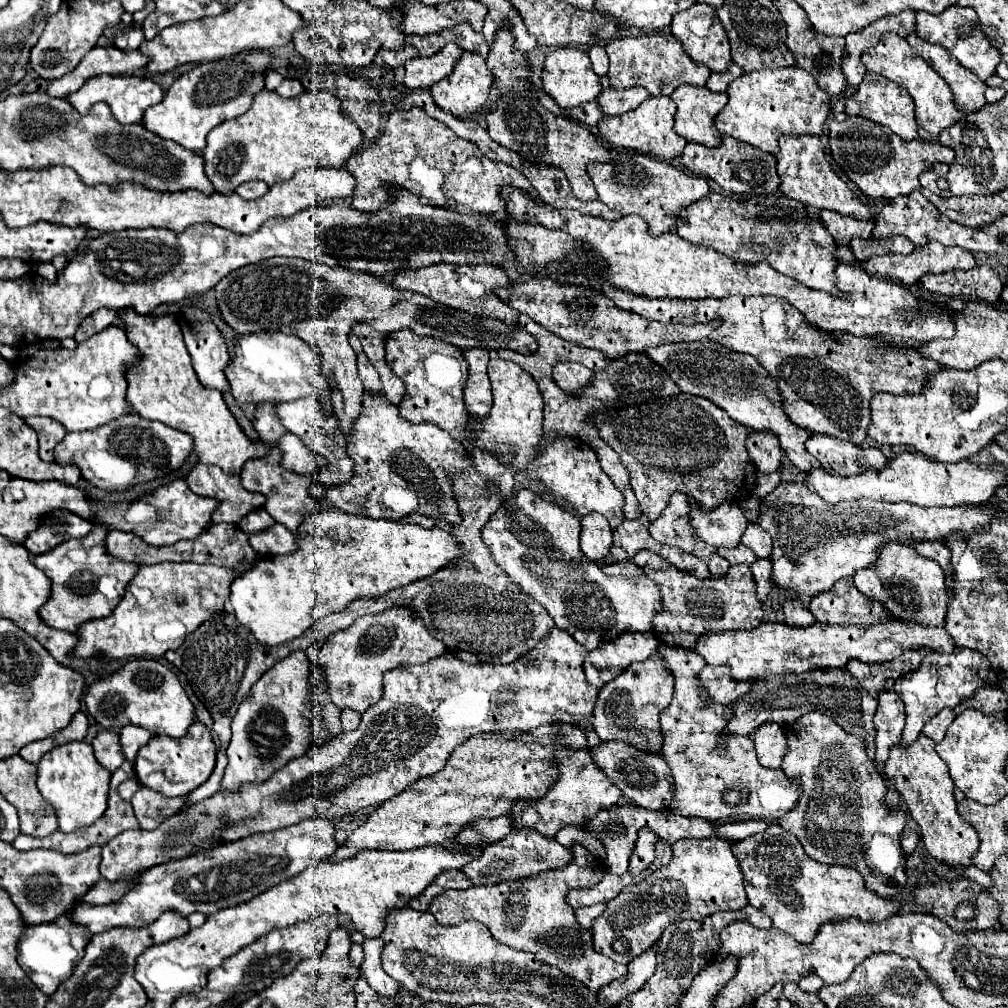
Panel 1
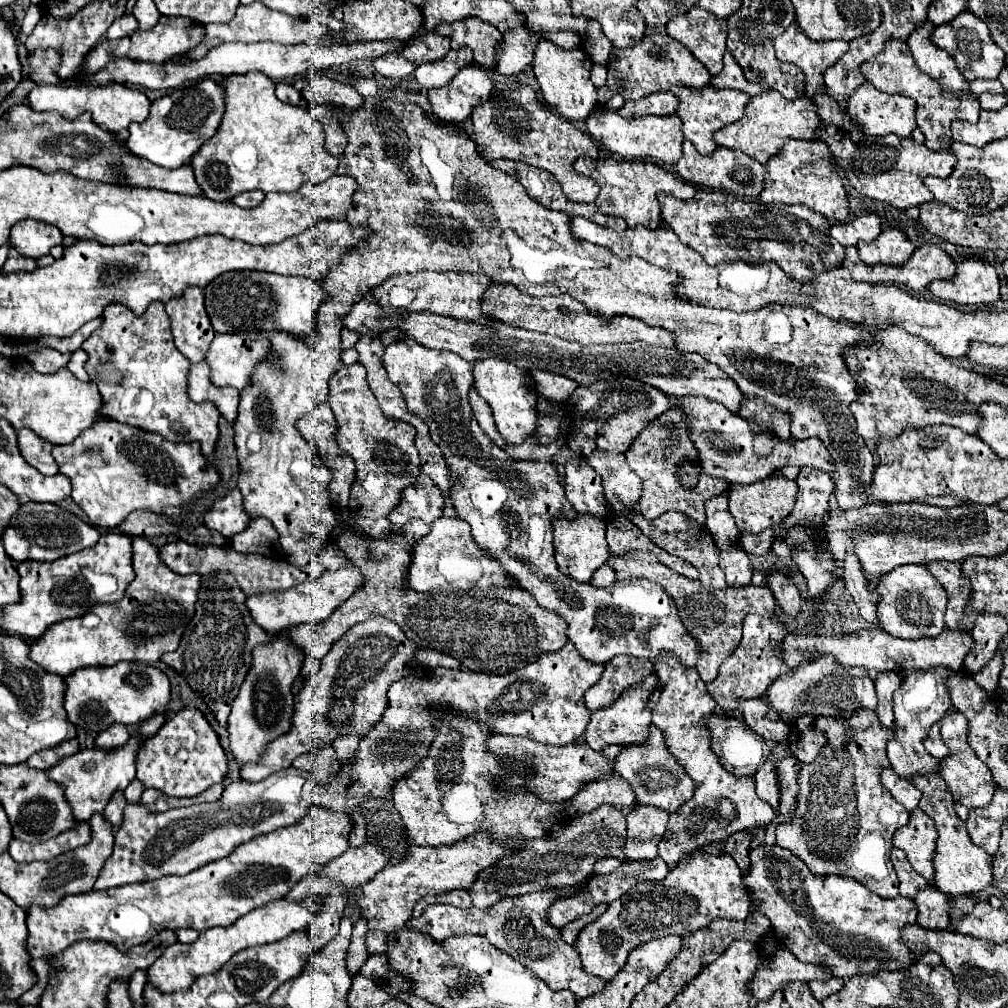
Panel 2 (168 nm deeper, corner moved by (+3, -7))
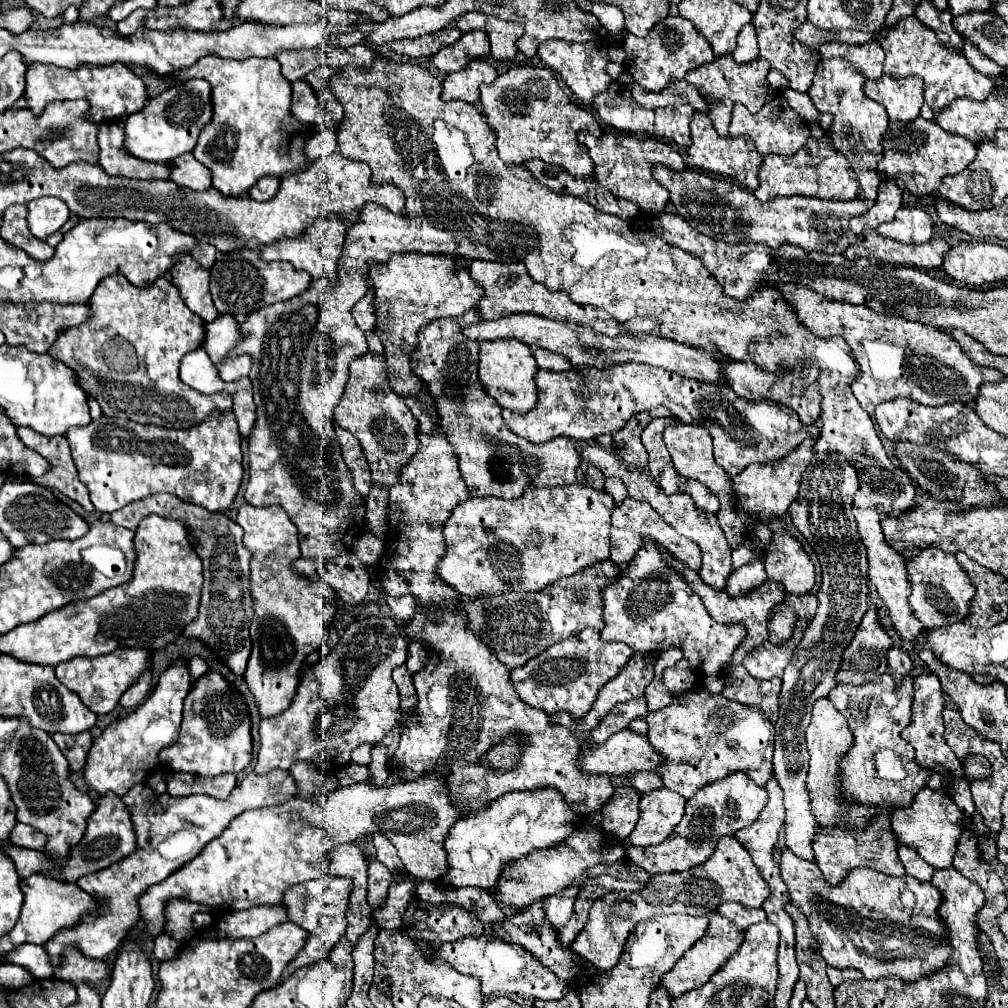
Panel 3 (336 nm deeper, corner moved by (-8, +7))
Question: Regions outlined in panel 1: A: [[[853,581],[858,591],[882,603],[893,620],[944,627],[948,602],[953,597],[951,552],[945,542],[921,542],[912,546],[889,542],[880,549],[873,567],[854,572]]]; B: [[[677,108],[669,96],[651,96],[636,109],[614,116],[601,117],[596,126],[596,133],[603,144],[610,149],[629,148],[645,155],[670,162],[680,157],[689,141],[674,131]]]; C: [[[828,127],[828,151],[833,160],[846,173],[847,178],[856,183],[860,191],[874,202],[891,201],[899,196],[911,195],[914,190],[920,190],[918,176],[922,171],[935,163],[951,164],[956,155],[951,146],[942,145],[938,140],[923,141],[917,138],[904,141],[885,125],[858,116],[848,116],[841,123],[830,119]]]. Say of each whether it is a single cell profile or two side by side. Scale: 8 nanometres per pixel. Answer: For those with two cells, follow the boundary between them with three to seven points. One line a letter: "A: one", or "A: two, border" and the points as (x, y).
A: two, border (911, 547), (919, 554), (935, 560), (943, 570), (946, 597), (949, 601)
B: one
C: one

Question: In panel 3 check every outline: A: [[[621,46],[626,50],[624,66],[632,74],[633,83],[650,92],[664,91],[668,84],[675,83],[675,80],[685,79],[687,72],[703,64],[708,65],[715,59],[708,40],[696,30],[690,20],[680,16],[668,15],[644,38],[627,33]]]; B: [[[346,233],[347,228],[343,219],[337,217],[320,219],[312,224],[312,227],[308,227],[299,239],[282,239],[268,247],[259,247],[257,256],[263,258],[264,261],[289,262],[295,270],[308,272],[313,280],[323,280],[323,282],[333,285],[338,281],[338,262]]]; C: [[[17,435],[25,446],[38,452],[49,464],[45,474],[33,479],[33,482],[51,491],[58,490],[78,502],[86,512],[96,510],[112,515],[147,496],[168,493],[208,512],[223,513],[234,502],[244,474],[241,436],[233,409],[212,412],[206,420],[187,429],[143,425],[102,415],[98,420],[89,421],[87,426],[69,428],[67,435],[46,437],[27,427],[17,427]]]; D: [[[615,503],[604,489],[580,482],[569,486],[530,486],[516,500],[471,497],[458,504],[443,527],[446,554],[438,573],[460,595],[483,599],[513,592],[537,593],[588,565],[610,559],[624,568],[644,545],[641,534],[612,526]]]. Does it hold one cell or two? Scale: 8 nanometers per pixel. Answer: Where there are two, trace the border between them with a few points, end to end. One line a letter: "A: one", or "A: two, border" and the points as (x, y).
A: one
B: one
C: two, border (65, 435), (77, 479), (86, 488), (89, 501), (95, 509)
D: two, border (611, 525), (609, 528), (609, 558)

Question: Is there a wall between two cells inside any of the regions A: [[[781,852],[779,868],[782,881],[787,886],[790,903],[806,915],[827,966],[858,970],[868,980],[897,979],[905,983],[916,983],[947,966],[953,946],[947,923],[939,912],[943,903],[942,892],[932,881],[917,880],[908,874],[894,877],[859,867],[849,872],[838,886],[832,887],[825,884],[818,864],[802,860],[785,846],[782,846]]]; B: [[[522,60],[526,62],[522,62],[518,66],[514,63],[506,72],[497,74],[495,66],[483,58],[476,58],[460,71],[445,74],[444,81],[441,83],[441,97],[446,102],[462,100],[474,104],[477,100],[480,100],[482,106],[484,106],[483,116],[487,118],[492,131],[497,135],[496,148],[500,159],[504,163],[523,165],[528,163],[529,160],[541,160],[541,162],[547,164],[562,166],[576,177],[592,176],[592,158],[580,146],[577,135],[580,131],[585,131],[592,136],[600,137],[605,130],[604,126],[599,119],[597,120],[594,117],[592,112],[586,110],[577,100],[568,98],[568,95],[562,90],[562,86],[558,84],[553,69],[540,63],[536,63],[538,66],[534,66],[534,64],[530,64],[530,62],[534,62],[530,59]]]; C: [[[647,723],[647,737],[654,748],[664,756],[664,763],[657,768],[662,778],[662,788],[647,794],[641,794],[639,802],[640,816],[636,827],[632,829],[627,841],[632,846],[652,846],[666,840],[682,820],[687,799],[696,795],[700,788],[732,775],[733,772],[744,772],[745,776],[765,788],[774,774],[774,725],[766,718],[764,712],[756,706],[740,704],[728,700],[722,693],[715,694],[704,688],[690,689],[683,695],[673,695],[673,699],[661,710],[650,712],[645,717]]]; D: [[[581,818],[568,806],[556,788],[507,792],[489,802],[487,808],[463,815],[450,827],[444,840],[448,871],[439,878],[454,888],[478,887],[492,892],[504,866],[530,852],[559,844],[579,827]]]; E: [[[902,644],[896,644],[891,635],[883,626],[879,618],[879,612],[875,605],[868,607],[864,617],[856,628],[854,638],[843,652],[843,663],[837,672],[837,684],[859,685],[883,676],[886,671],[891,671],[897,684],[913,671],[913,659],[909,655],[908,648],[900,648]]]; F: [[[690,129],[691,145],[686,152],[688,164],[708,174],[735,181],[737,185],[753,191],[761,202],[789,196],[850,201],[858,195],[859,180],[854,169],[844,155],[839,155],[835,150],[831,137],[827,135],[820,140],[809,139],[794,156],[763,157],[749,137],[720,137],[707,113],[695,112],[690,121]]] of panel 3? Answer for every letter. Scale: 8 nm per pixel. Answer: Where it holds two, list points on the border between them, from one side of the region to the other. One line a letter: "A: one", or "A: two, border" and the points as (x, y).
A: one
B: two, border (499, 74), (491, 83), (483, 84), (479, 88), (479, 99)
C: two, border (663, 784), (674, 791), (686, 799)
D: one
E: two, border (895, 643), (886, 653), (886, 662), (889, 670)
F: two, border (763, 157), (757, 167), (756, 179), (758, 183), (753, 191)

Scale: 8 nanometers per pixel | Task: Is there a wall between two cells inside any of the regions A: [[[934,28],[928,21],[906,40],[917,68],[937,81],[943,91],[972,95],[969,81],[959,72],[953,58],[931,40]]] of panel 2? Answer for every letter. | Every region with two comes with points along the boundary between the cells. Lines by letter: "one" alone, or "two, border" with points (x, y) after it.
A: one

